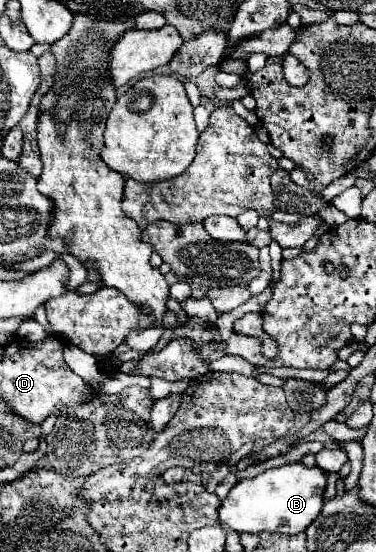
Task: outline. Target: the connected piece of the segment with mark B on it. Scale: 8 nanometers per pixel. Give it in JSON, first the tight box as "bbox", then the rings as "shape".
{"bbox":[219,463,327,535],"shape":[[[289,463],[267,469],[253,479],[241,479],[233,485],[229,495],[219,507],[219,523],[237,533],[263,533],[277,531],[295,535],[305,531],[323,507],[327,475],[321,467],[305,467],[303,463]]]}

